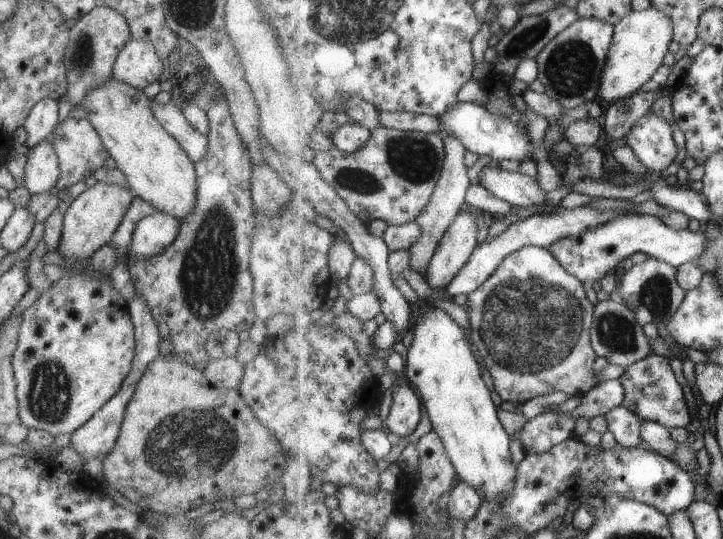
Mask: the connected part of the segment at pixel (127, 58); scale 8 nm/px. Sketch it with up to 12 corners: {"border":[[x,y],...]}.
{"border":[[132,39],[118,53],[113,78],[138,90],[159,81],[154,44]]}

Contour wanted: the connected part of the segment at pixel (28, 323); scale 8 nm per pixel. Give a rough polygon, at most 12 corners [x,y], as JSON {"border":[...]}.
{"border":[[109,275],[35,294],[12,368],[22,424],[55,437],[118,394],[136,341]]}

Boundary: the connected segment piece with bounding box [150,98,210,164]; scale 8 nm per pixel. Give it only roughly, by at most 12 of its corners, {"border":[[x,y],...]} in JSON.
{"border":[[172,102],[150,108],[164,130],[200,162],[210,140]]}

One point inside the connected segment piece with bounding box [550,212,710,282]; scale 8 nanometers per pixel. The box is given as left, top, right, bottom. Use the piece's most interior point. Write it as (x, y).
(591, 256)

